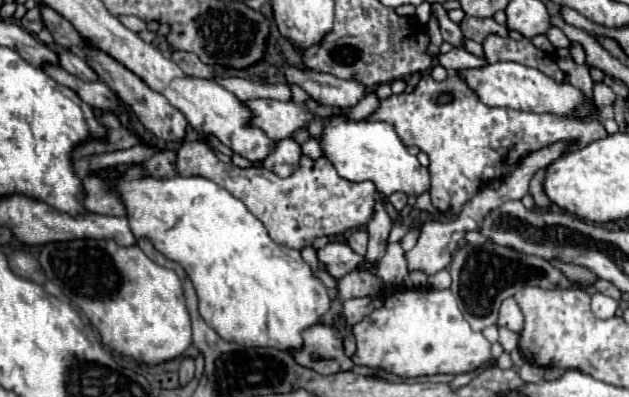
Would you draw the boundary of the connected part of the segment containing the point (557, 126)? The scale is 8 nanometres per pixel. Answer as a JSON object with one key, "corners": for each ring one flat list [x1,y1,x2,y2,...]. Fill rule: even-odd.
{"corners":[[449,72,443,82,433,80,431,74,423,74,411,94,391,94,387,100,381,100,371,120,391,122,405,146,415,144,429,156,431,202,437,210,451,210,451,214,459,214,461,206,481,186,489,184,493,176,507,176,529,152,559,140,579,140,575,148,581,148,607,136,601,122,579,122,577,118,557,114,485,106,455,72],[439,92,453,92,453,104,437,104,435,98]]}

